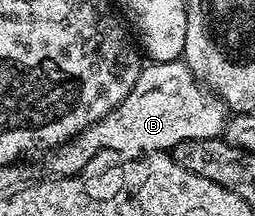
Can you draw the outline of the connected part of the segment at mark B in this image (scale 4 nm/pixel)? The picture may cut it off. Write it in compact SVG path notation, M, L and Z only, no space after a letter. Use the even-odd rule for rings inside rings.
M151 62L140 69L137 84L113 112L46 155L51 169L48 171L54 177L64 178L81 172L98 154L141 158L144 154L171 152L185 140L220 137L228 118L223 103L191 75L186 62Z

